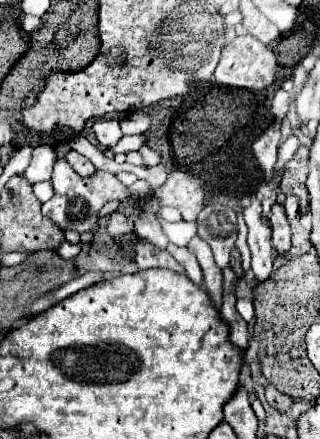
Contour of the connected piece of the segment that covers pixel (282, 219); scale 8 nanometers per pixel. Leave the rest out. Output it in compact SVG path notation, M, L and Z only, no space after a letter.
M278 202L272 206L270 224L272 224L272 246L276 252L284 254L290 248L290 224L284 206L280 206Z

